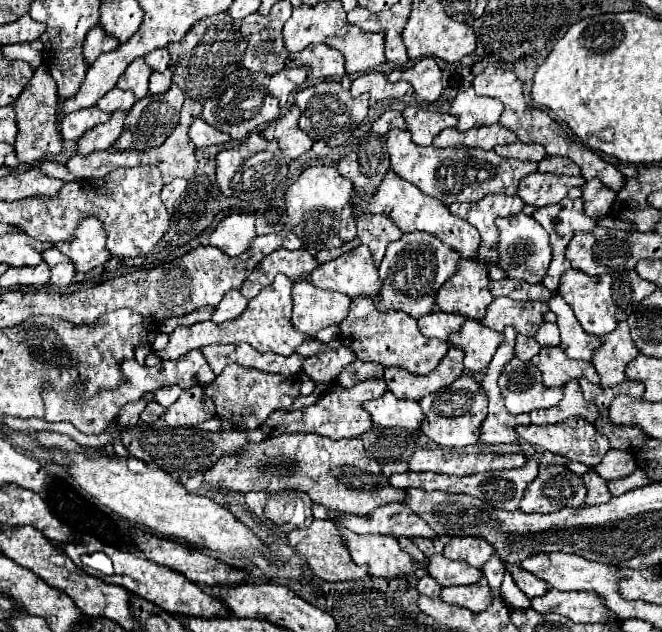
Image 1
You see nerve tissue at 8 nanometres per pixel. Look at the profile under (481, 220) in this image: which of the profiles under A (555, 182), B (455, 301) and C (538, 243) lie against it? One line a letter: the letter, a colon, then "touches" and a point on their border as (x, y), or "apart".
A: touches (521, 199)
B: touches (483, 261)
C: touches (498, 232)

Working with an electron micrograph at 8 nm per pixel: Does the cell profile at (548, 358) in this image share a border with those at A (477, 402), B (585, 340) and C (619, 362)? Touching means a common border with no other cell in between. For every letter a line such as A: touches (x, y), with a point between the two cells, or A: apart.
A: apart
B: touches (572, 358)
C: touches (596, 371)

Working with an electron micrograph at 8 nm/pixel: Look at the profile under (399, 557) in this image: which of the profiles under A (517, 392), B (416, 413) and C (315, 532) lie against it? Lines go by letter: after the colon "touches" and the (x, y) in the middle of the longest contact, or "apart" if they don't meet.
A: apart
B: apart
C: touches (347, 547)

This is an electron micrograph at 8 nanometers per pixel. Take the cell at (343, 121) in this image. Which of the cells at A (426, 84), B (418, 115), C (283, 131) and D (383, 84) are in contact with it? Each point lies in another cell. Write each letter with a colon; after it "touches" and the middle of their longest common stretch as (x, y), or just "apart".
A: apart
B: apart
C: touches (298, 123)
D: touches (359, 95)

